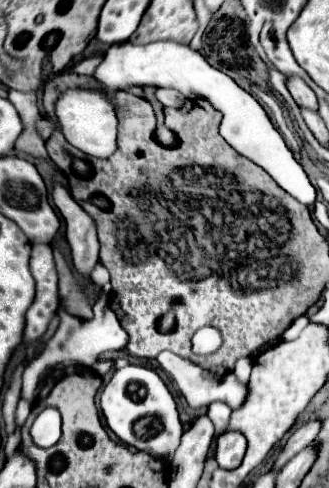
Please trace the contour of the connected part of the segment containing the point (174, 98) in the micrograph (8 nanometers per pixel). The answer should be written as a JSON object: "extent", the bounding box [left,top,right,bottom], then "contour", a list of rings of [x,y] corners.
{"extent":[157,89,185,109],"contour":[[[157,89],[157,99],[165,107],[173,107],[173,109],[179,109],[185,103],[185,95],[181,95],[175,89]]]}

